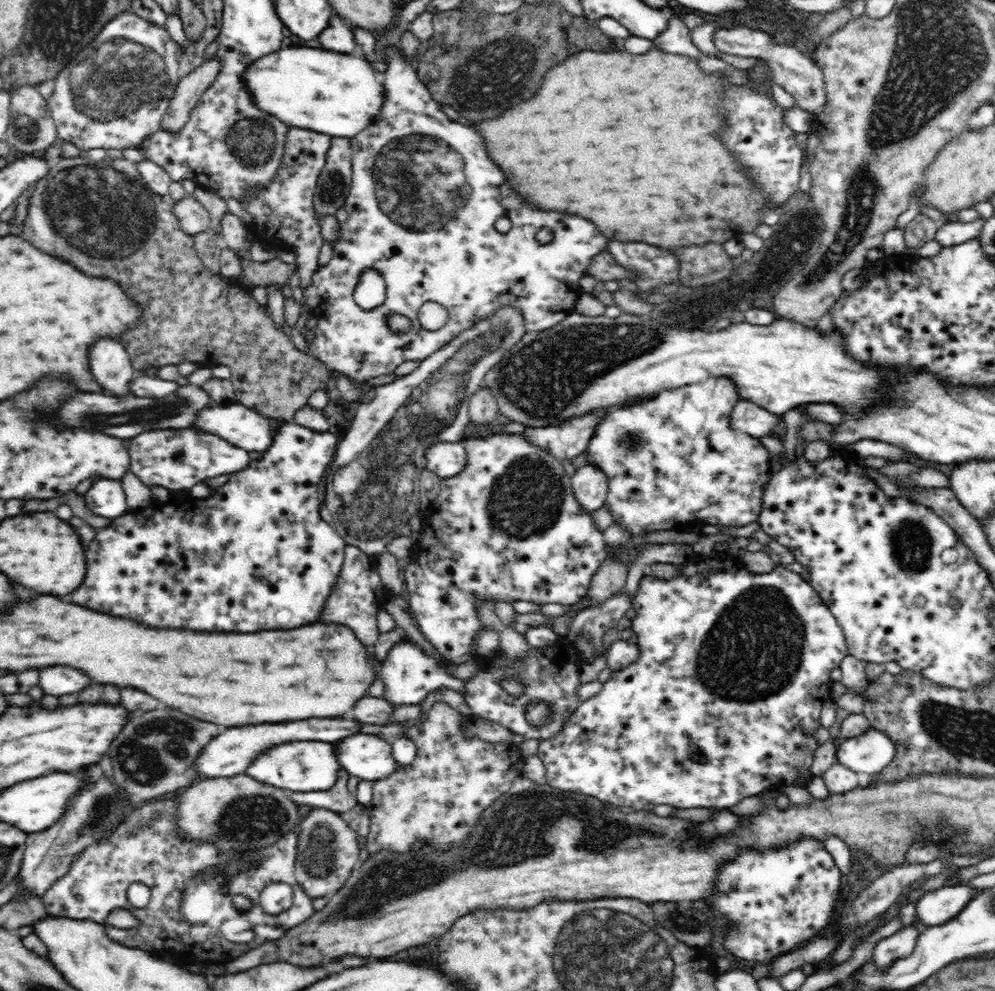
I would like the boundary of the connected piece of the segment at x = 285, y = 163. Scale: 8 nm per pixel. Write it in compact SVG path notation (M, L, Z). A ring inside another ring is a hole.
M290 128L286 136L286 150L282 159L282 166L278 176L271 180L270 184L260 185L255 191L250 191L247 199L242 199L240 204L250 216L252 225L256 229L271 228L272 235L281 240L289 241L297 253L295 264L301 278L299 286L302 290L312 282L312 277L318 268L318 256L320 247L325 239L321 236L321 224L316 211L314 211L314 190L318 178L324 169L330 148L330 136L312 132L312 130L300 130Z

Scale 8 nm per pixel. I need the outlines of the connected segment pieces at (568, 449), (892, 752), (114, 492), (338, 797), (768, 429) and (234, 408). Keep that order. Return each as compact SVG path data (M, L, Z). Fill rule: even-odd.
M604 408L604 410L600 410L600 412L590 412L588 416L578 416L578 418L566 420L566 422L560 424L560 426L552 426L552 428L535 428L528 426L523 434L518 435L522 435L524 439L528 439L532 445L542 447L542 449L547 450L548 453L552 453L552 456L556 457L556 459L560 459L561 461L564 459L571 459L582 454L582 452L586 450L586 446L588 446L588 442L590 442L590 438L592 438L592 432L596 430L596 424L600 424L600 420L604 420L604 416L606 416L610 410L612 410L612 408Z
M870 727L864 734L846 738L839 745L836 758L854 772L878 774L896 756L896 743L886 733Z
M98 478L84 496L88 509L104 518L115 519L129 510L122 483L118 479Z
M345 769L338 771L338 780L330 790L314 792L288 792L291 799L305 809L325 808L339 813L352 810L358 804L356 794L348 791L346 781L350 774Z
M743 399L736 403L731 417L736 428L756 439L771 434L772 430L778 428L776 425L778 420L782 420L782 415L772 414L757 404Z
M231 401L222 406L211 405L208 408L204 408L204 410L198 410L198 420L196 420L196 424L192 426L192 429L200 429L201 431L212 433L248 452L265 453L268 450L268 446L272 444L272 440L274 440L274 432L278 428L278 423L278 420L264 416L256 409Z

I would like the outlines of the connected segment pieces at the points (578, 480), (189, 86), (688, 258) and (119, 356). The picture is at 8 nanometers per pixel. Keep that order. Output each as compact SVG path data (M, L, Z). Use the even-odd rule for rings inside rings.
M592 463L577 468L574 475L571 476L574 497L580 503L580 507L593 513L606 502L608 494L608 475Z
M216 57L201 62L192 72L182 76L175 88L169 108L161 121L161 129L180 132L188 123L190 112L196 108L201 94L204 94L220 72L220 61Z
M708 242L672 251L679 260L679 284L683 286L712 285L727 278L733 270L732 257L724 251L723 244Z
M112 338L98 340L98 344L92 346L88 362L96 382L106 394L123 397L131 393L128 384L132 382L132 378L142 376L142 373L134 369L130 358L124 346Z

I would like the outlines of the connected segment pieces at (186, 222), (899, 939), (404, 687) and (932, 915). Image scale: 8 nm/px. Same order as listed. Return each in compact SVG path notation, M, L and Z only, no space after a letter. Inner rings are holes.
M193 196L176 201L173 209L181 229L187 236L194 237L196 234L208 230L210 215Z
M911 924L880 940L873 951L871 961L875 962L878 968L886 970L888 966L892 966L894 960L909 957L915 949L922 928Z
M402 641L398 642L394 648L388 651L387 657L380 662L381 670L379 672L382 682L384 682L386 701L396 706L402 704L421 704L426 700L430 692L445 686L450 690L463 692L464 683L449 674L447 667L428 657L426 652L418 644Z
M950 885L943 886L939 889L928 891L924 893L916 902L915 915L919 919L919 924L923 927L936 927L937 925L944 924L956 914L960 914L966 908L966 902L972 900L972 896L976 896L978 889L971 888L964 885Z

